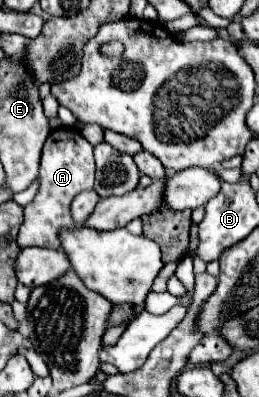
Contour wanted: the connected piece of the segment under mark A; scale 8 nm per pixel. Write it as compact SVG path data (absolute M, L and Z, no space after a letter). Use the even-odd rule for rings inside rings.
M56 128L48 134L40 158L40 174L38 182L40 188L34 200L24 208L24 222L18 234L18 246L42 246L42 248L60 248L58 244L58 230L60 228L74 228L70 216L70 204L76 194L82 190L92 190L94 186L94 156L92 144L80 134L78 128ZM92 178L92 180L90 180ZM86 184L86 188L84 188Z

